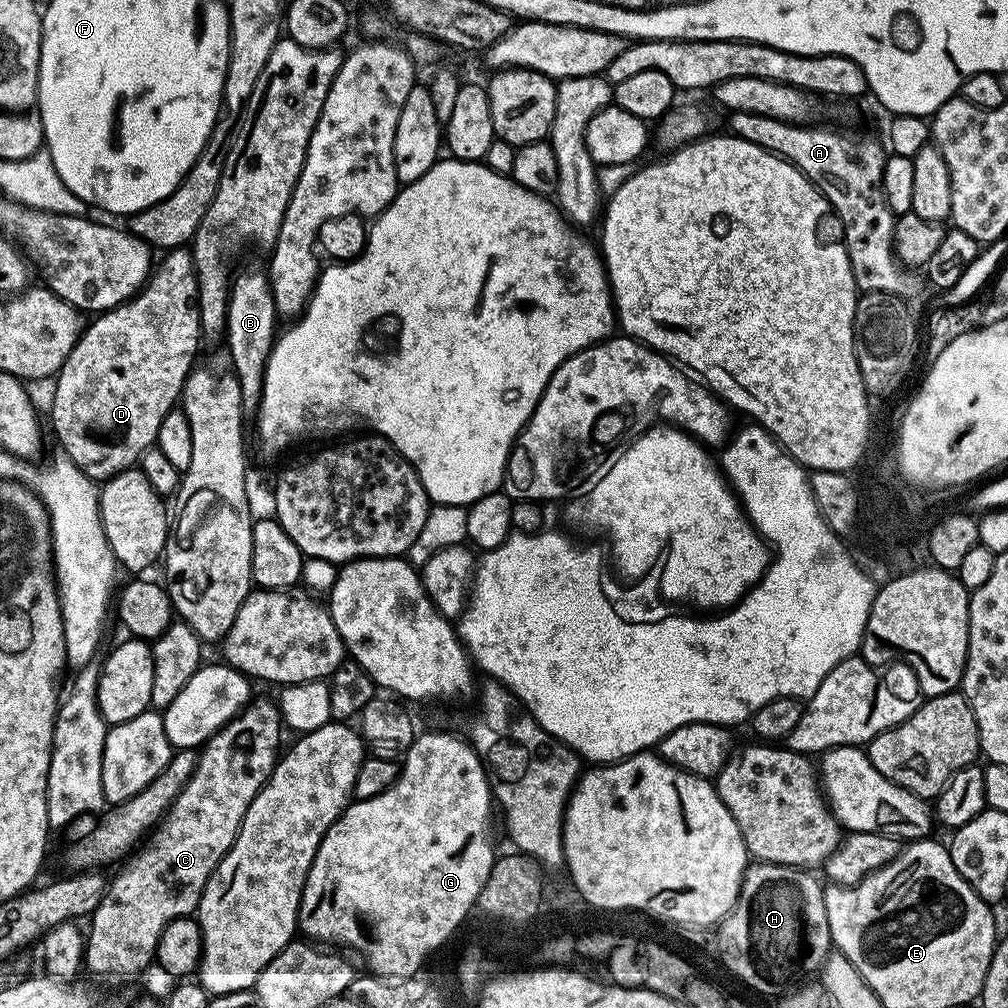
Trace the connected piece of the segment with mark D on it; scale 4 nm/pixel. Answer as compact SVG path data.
M187 247L173 248L167 253L164 261L155 265L154 271L148 278L148 283L132 297L119 304L117 308L112 308L108 312L99 313L92 325L85 327L76 340L74 350L66 358L66 362L61 366L59 372L54 377L56 389L52 392L52 426L54 432L63 448L63 453L70 457L83 473L86 473L91 480L103 482L127 468L133 467L140 459L145 449L153 447L157 438L158 430L161 429L162 418L170 414L176 407L181 392L184 390L184 380L188 373L192 371L197 363L196 351L200 348L202 333L200 331L200 311L196 303L198 302L198 278L196 277L196 263L191 251Z

